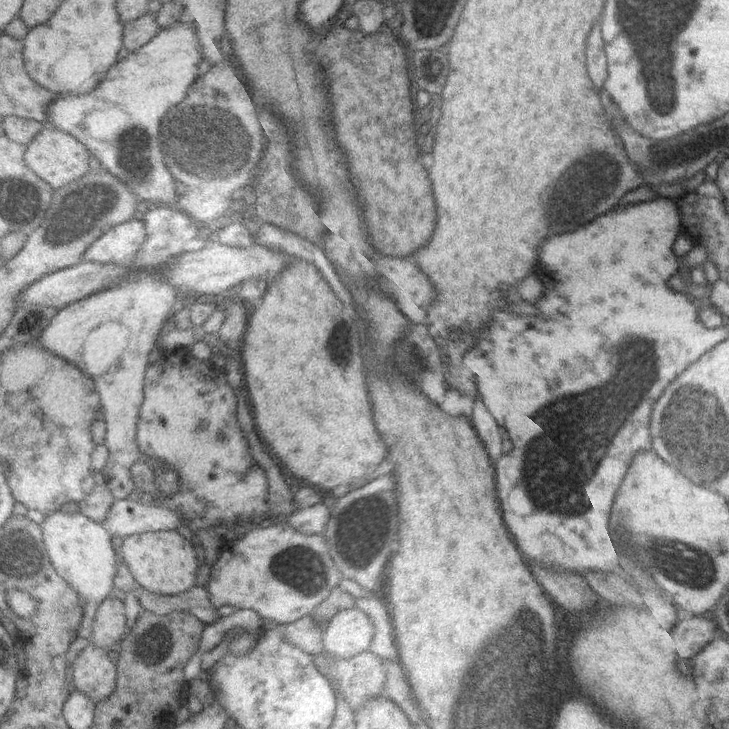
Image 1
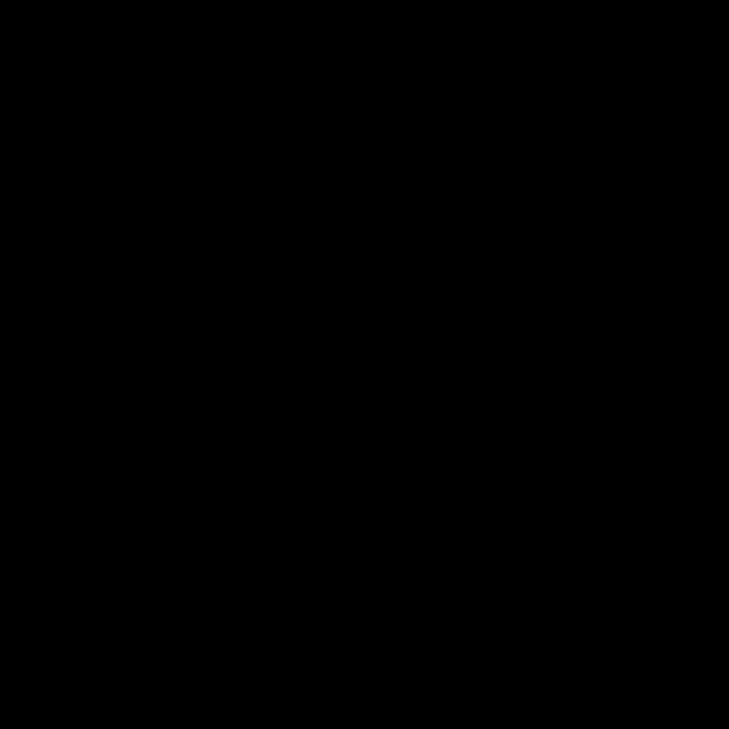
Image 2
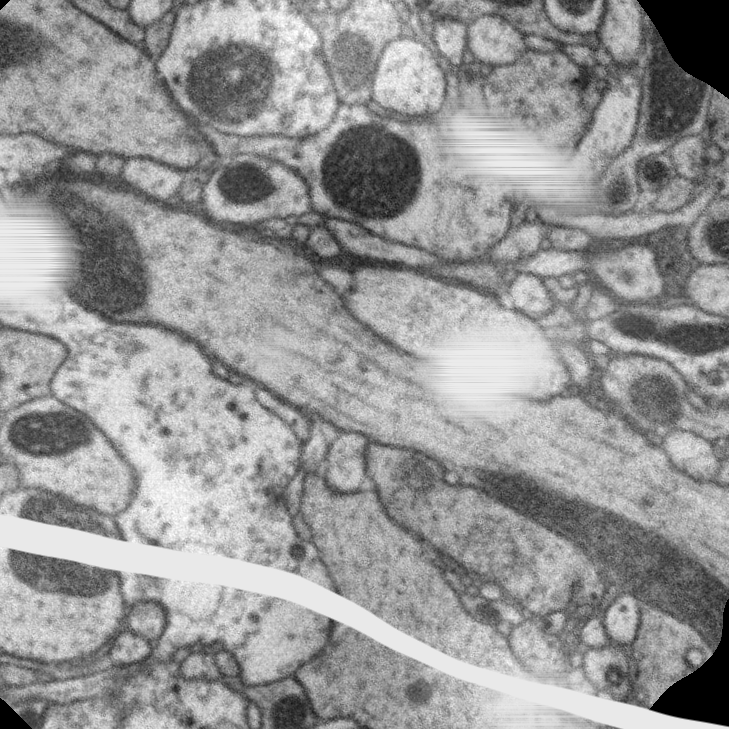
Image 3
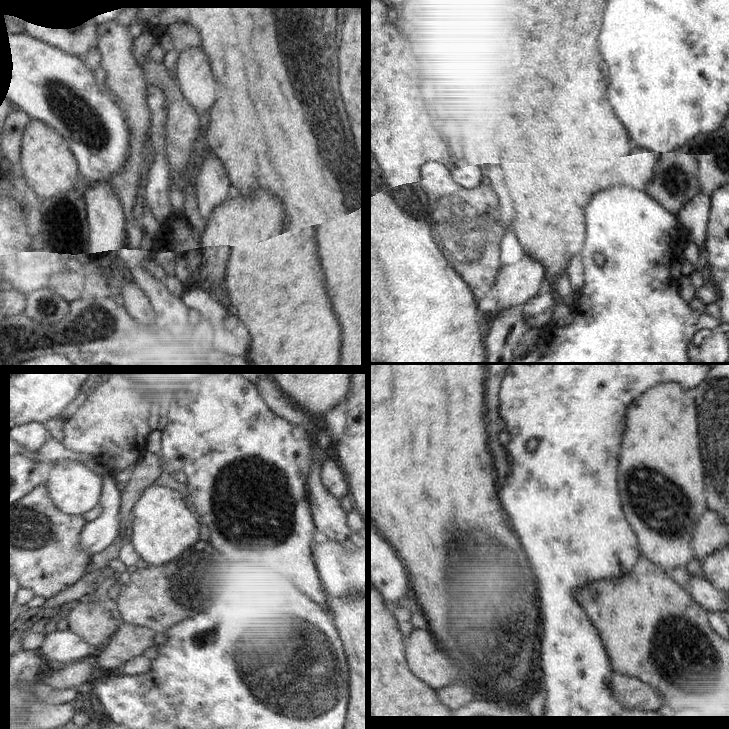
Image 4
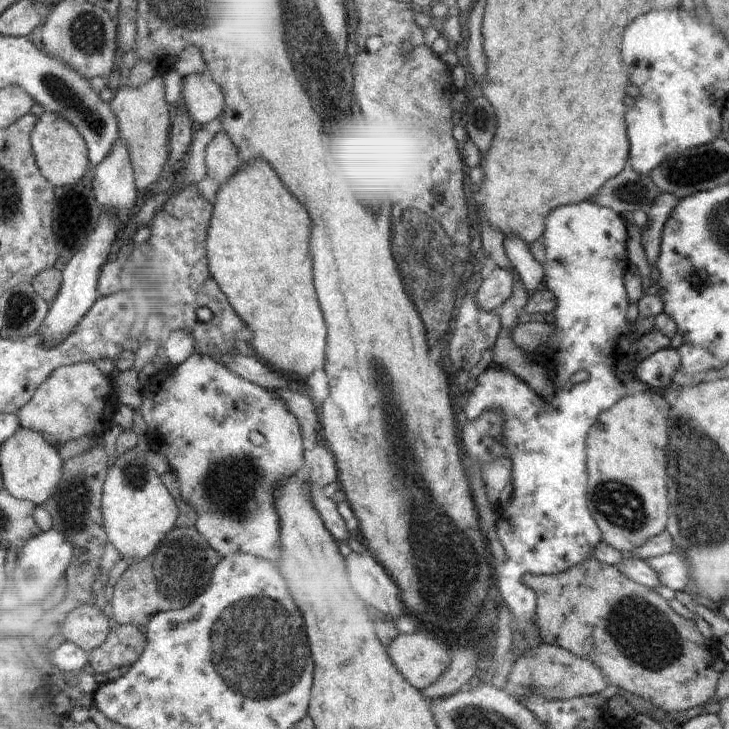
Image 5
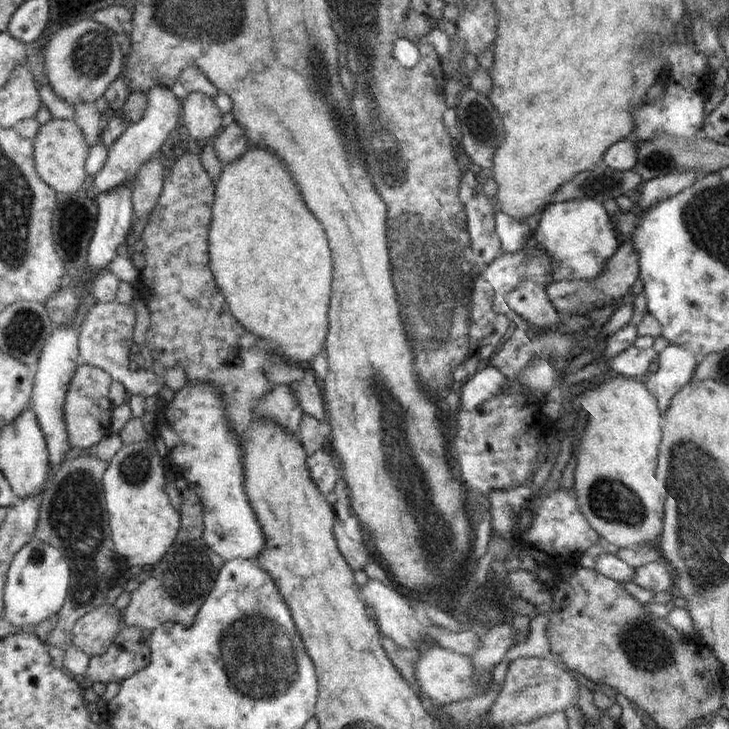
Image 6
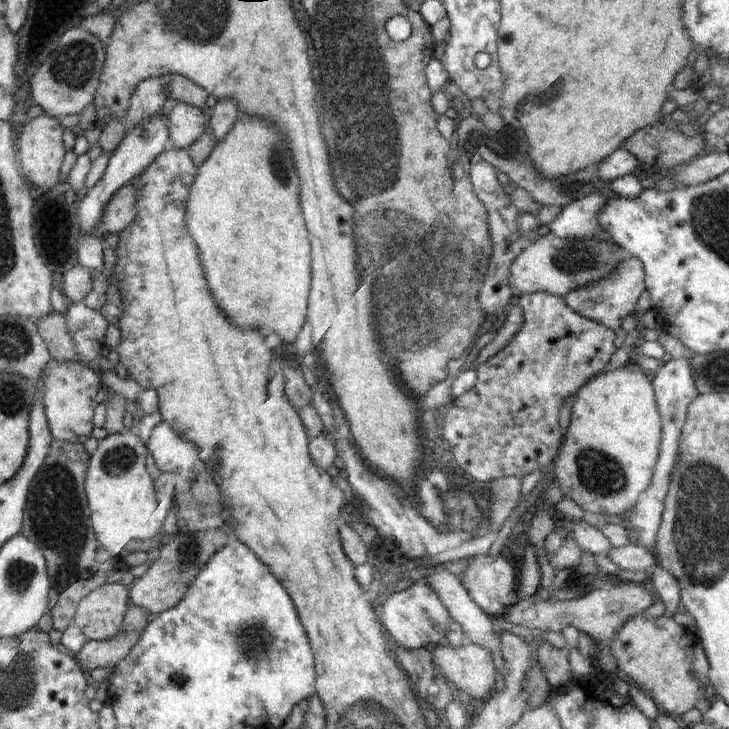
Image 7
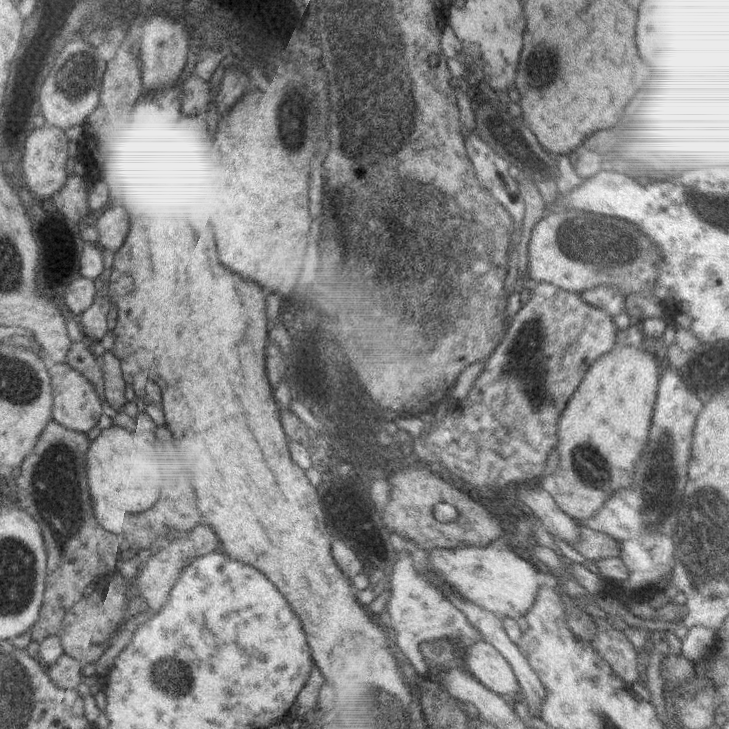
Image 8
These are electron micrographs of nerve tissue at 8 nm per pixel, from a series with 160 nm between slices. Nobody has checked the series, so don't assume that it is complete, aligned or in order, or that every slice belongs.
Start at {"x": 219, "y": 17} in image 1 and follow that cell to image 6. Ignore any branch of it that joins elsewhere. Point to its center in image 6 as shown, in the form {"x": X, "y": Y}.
{"x": 202, "y": 118}

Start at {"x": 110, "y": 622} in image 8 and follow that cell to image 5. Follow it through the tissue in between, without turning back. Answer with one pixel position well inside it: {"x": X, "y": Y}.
{"x": 87, "y": 626}

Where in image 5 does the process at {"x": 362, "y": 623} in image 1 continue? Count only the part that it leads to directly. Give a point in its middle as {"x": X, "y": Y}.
{"x": 423, "y": 660}

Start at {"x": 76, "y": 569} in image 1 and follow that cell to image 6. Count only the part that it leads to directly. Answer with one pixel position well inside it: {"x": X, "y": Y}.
{"x": 23, "y": 454}

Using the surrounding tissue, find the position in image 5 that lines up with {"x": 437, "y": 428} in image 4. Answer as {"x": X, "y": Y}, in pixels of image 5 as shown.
{"x": 423, "y": 452}

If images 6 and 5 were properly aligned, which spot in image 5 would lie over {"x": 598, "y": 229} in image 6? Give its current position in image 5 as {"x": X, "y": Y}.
{"x": 604, "y": 237}

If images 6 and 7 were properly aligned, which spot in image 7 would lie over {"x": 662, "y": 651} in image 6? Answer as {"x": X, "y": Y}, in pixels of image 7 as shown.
{"x": 664, "y": 635}

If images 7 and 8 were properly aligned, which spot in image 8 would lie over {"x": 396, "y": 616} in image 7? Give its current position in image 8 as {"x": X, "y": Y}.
{"x": 400, "y": 604}

